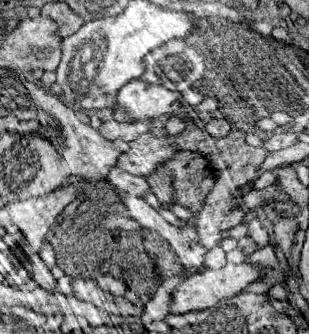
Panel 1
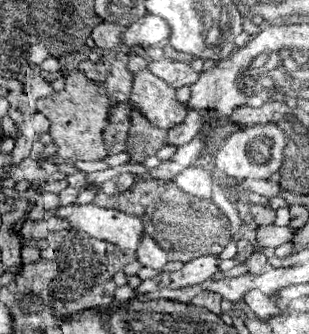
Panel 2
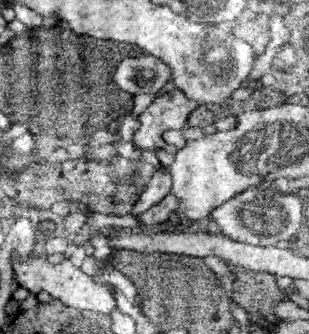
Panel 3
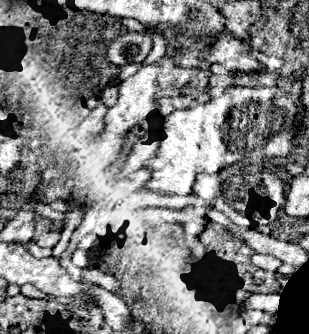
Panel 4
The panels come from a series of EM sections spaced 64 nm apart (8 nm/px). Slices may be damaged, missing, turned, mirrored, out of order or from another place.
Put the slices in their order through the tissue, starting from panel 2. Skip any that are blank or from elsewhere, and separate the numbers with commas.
2, 1, 3, 4

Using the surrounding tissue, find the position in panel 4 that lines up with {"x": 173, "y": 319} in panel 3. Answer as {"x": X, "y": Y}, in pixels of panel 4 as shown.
{"x": 165, "y": 307}

